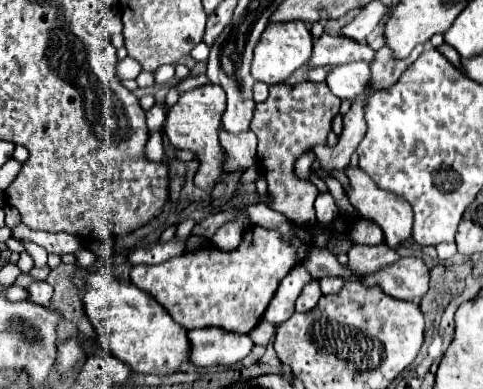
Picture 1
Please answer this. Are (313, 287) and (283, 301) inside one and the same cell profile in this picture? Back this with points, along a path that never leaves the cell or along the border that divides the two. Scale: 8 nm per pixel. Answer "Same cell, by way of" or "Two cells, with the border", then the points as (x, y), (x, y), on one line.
Two cells, with the border (296, 312), (296, 302), (299, 298), (299, 295), (301, 294), (301, 291), (303, 291), (303, 289), (308, 285), (308, 282), (314, 280)

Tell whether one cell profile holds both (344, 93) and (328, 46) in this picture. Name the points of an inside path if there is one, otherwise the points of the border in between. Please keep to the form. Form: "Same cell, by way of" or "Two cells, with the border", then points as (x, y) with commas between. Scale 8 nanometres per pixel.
Two cells, with the border (331, 67), (337, 65), (344, 65), (355, 61), (366, 61), (367, 63), (369, 63)

